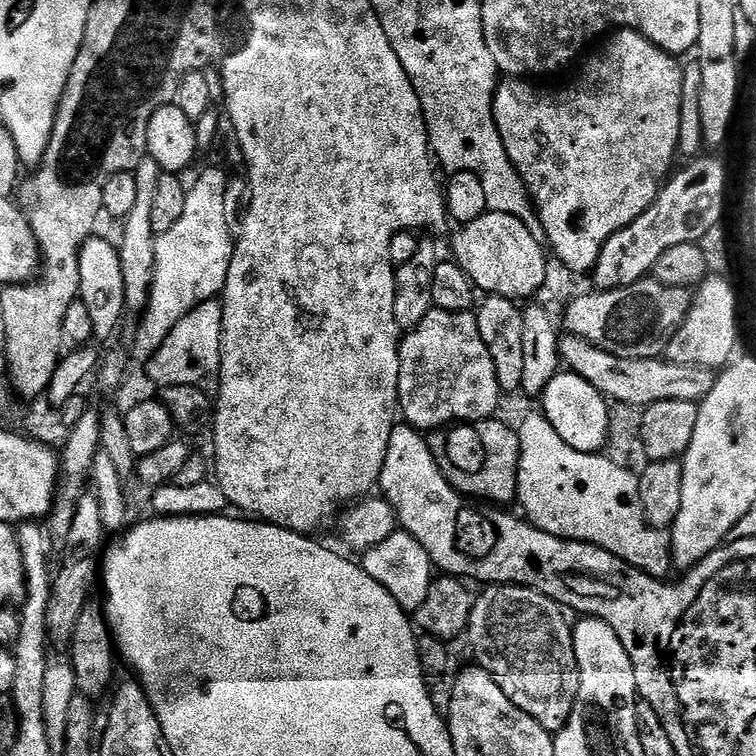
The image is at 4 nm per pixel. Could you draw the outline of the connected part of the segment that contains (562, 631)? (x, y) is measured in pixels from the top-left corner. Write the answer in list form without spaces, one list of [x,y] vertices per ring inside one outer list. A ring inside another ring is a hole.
[[[494,584],[483,589],[485,592],[475,597],[466,640],[476,651],[479,667],[488,669],[491,676],[506,690],[506,694],[524,712],[528,712],[553,734],[563,728],[572,713],[572,703],[576,701],[580,685],[580,667],[576,661],[573,625],[568,624],[564,612],[555,604],[549,593],[526,584]]]

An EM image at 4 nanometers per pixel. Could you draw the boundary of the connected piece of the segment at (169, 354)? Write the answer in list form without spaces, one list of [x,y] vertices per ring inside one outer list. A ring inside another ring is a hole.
[[[219,299],[203,300],[197,308],[190,310],[174,330],[158,346],[158,350],[147,357],[148,376],[159,386],[170,384],[200,384],[208,375],[219,373],[222,354],[222,314],[224,305]]]

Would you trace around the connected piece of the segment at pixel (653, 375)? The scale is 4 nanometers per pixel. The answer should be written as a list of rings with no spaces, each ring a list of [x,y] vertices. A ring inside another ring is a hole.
[[[571,334],[561,335],[560,358],[571,371],[586,378],[586,382],[593,384],[605,397],[613,401],[621,400],[624,404],[633,404],[637,410],[662,400],[699,402],[706,394],[710,394],[717,378],[713,369],[702,364],[676,364],[667,358],[617,354]]]

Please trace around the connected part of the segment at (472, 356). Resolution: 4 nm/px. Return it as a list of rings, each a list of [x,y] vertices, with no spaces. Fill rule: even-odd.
[[[433,307],[416,328],[405,331],[400,341],[400,373],[398,374],[398,408],[409,425],[417,430],[440,430],[453,422],[486,420],[497,415],[502,393],[498,374],[494,374],[494,358],[486,350],[486,342],[478,330],[471,311],[451,312]]]

